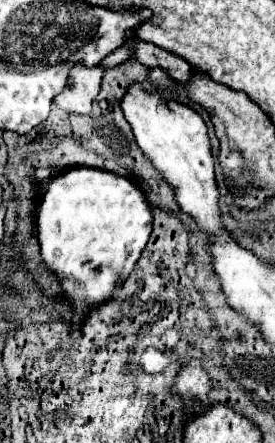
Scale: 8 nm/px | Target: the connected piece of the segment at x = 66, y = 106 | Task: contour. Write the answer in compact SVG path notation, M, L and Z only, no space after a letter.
M74 65L66 81L66 89L54 97L56 105L68 113L92 113L92 101L100 91L102 67Z

